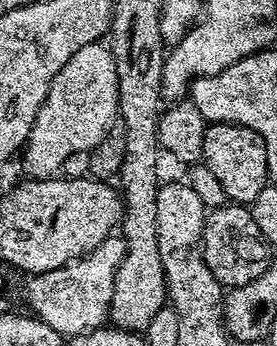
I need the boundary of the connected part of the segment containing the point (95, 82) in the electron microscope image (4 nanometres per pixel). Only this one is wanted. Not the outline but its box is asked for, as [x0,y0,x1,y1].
[21,43,120,179]

